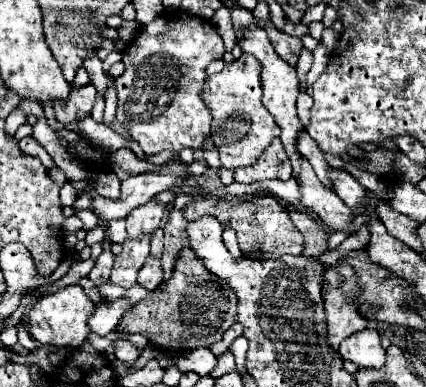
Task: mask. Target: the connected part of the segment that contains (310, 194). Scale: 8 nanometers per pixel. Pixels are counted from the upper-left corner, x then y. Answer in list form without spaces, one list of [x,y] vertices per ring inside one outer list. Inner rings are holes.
[[[302,159],[300,173],[294,179],[300,185],[300,203],[312,209],[332,231],[342,231],[352,225],[350,207],[346,207],[330,187],[316,179],[316,173],[306,159]]]

